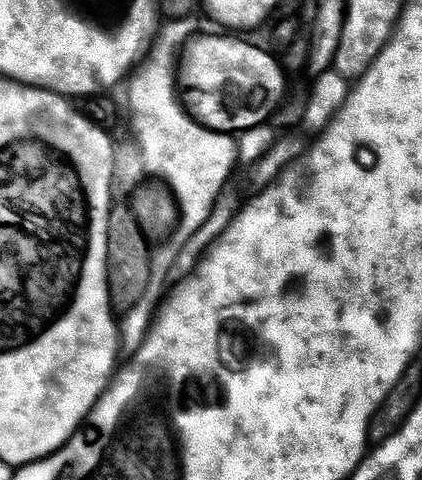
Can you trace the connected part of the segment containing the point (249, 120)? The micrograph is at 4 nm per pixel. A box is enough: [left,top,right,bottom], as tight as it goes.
[176,33,287,133]

